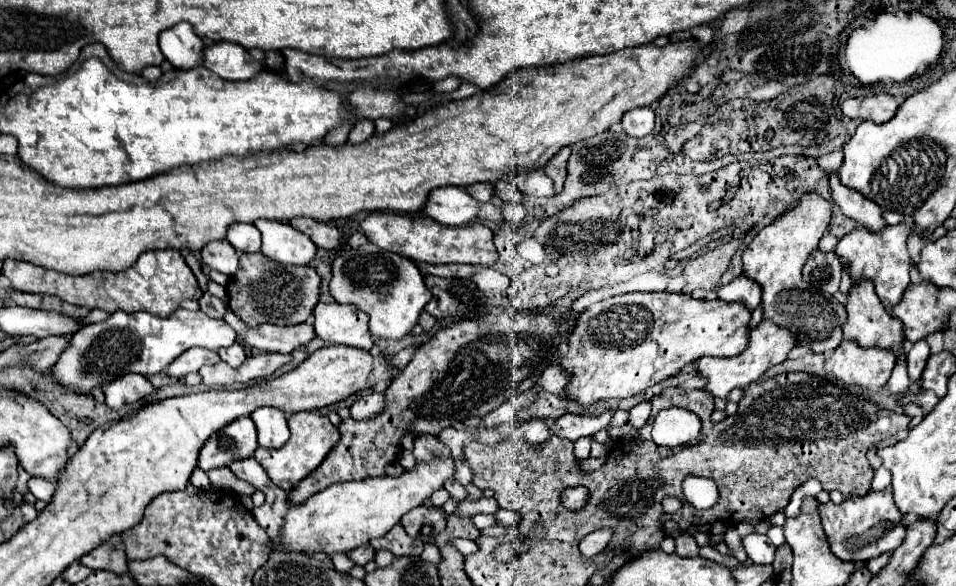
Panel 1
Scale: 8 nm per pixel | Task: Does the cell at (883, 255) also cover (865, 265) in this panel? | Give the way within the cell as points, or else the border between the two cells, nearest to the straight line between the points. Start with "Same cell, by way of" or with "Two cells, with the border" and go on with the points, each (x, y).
Same cell, by way of (872, 253)

